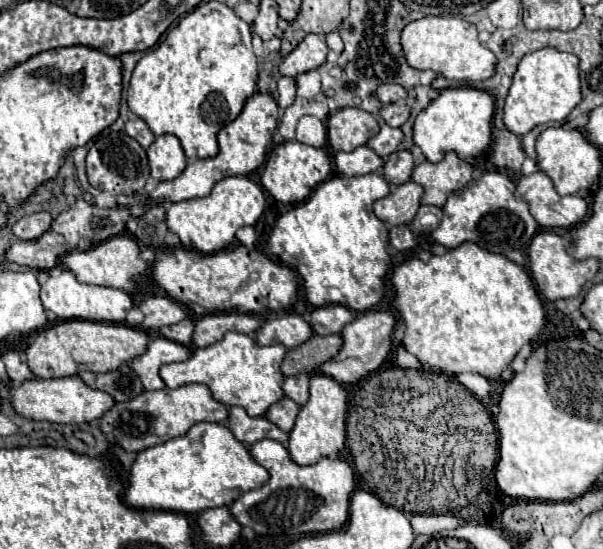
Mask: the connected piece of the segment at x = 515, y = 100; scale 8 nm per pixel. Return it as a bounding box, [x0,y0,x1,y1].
[503,48,583,136]

